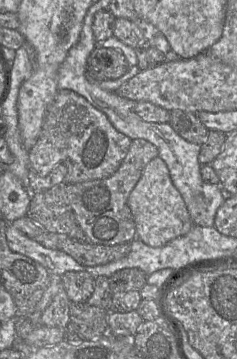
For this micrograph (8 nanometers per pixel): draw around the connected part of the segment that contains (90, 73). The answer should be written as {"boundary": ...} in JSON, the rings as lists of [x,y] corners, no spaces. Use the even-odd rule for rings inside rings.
{"boundary":[[[112,36],[96,42],[95,49],[87,59],[86,76],[89,81],[118,79],[136,65],[135,49]]]}

